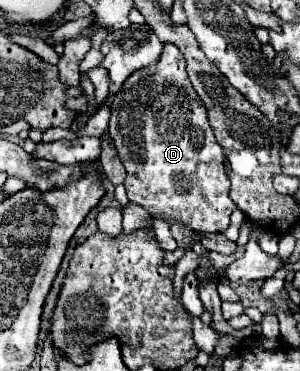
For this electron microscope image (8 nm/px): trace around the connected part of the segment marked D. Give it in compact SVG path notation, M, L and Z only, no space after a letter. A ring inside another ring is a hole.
M164 44L164 52L158 60L158 64L152 64L152 66L146 66L146 68L140 68L136 70L134 74L128 76L128 80L124 82L124 86L120 88L118 94L114 94L114 100L112 100L112 118L110 118L110 126L108 126L108 132L116 144L116 150L118 150L118 158L122 160L128 176L124 180L124 188L128 192L128 198L130 202L136 202L136 204L142 204L152 216L166 216L166 218L172 218L172 220L182 220L184 224L188 224L192 230L196 232L224 232L228 226L230 226L230 214L236 210L236 204L232 202L232 198L228 196L228 190L230 190L230 180L228 180L228 174L226 174L226 168L224 168L224 150L222 146L216 142L214 134L212 134L212 128L208 124L208 118L206 118L206 108L200 100L200 96L196 94L194 86L190 84L188 76L186 76L186 60L182 56L182 52L174 46L174 44Z

